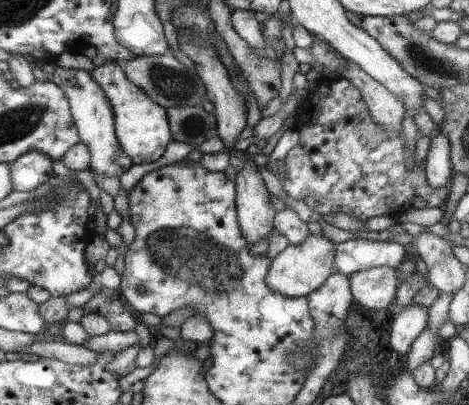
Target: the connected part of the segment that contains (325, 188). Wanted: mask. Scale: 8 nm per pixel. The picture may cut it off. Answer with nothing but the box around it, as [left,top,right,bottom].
[281,76,446,220]

